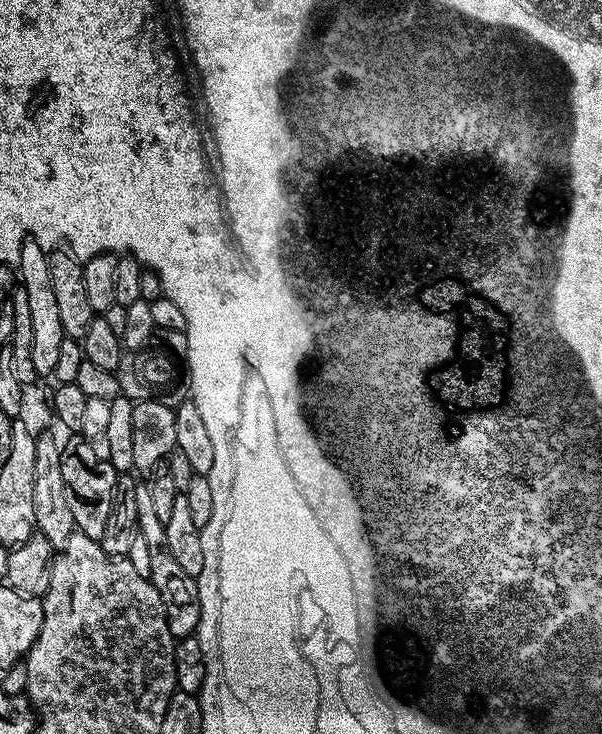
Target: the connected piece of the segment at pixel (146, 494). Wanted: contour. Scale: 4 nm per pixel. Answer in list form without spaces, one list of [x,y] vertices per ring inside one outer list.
[[[142,482],[138,486],[135,485],[134,495],[138,506],[138,518],[136,519],[138,534],[146,538],[146,546],[150,549],[148,579],[158,590],[158,594],[162,594],[162,602],[166,606],[166,622],[170,622],[170,634],[176,641],[184,640],[187,636],[195,636],[200,617],[196,578],[186,574],[186,570],[182,570],[182,566],[178,566],[174,554],[170,554],[170,546],[166,546],[166,526],[162,522],[162,518],[158,518],[148,484]]]

